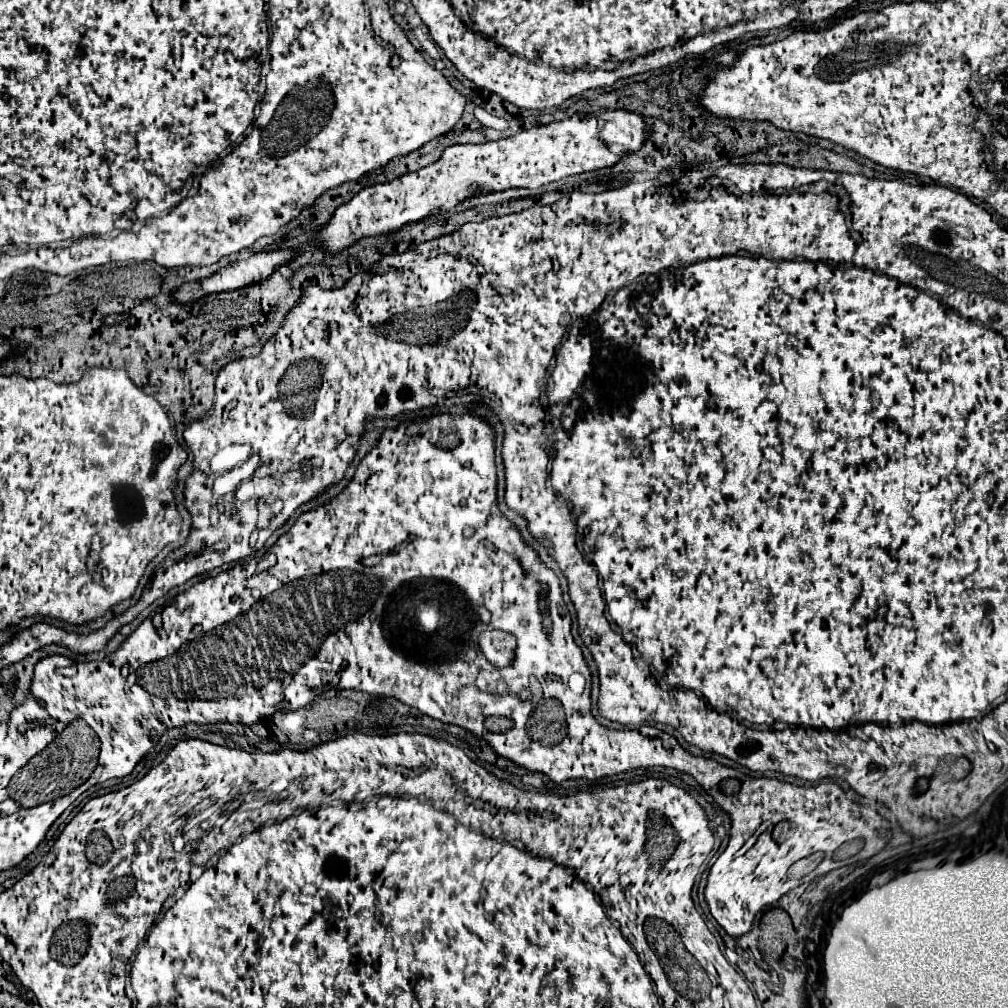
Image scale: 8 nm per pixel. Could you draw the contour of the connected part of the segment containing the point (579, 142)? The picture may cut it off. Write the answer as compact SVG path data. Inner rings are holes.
M615 110L615 112L601 112L601 114L573 114L561 122L551 122L547 126L531 128L525 132L519 132L515 136L487 142L487 144L455 144L449 146L437 162L433 162L427 168L421 168L417 172L409 172L401 178L395 178L387 184L377 184L363 188L353 200L339 206L327 226L323 226L317 234L317 240L323 244L327 252L339 252L347 246L351 246L355 240L365 236L377 236L387 234L393 230L399 230L403 224L423 218L435 208L451 208L457 202L465 200L467 196L473 196L477 192L501 192L507 188L541 188L545 184L551 184L555 180L589 172L589 170L603 170L611 168L623 154L635 152L641 148L641 144L647 138L649 128L641 120L637 112L629 110Z

